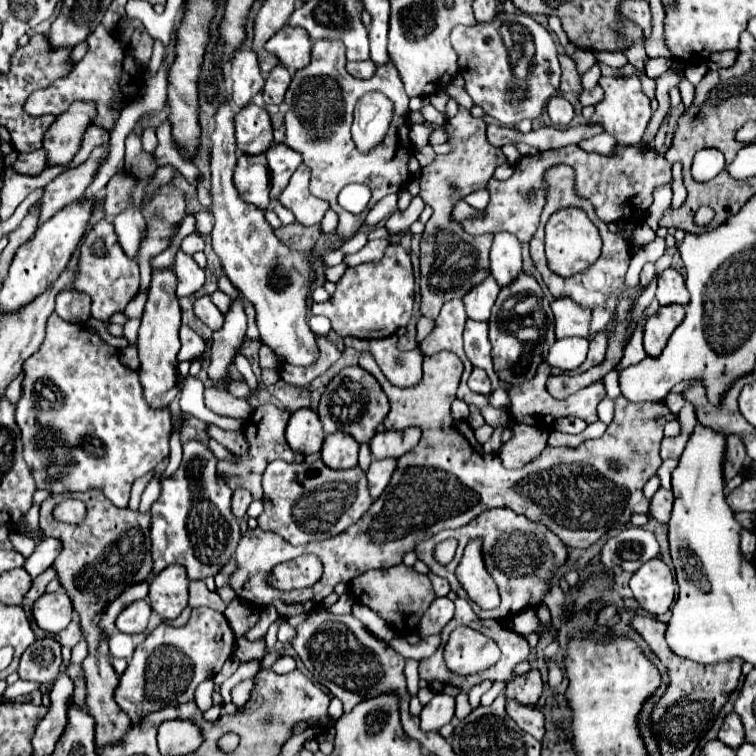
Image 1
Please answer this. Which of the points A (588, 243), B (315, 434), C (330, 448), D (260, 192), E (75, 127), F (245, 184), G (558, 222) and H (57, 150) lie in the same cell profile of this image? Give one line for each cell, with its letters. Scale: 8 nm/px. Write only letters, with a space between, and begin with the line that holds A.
A G
B
C
D F
E H

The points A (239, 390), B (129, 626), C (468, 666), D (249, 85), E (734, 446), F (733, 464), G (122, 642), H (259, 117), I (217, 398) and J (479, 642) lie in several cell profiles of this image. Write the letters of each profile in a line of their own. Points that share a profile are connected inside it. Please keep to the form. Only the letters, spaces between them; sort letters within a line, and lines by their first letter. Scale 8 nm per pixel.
A
B
C J
D
E F
G
H
I

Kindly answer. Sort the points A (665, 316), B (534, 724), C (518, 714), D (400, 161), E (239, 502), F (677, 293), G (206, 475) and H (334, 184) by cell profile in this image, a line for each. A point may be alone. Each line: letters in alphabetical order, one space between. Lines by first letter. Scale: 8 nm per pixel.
A
B C
D H
E
F
G

